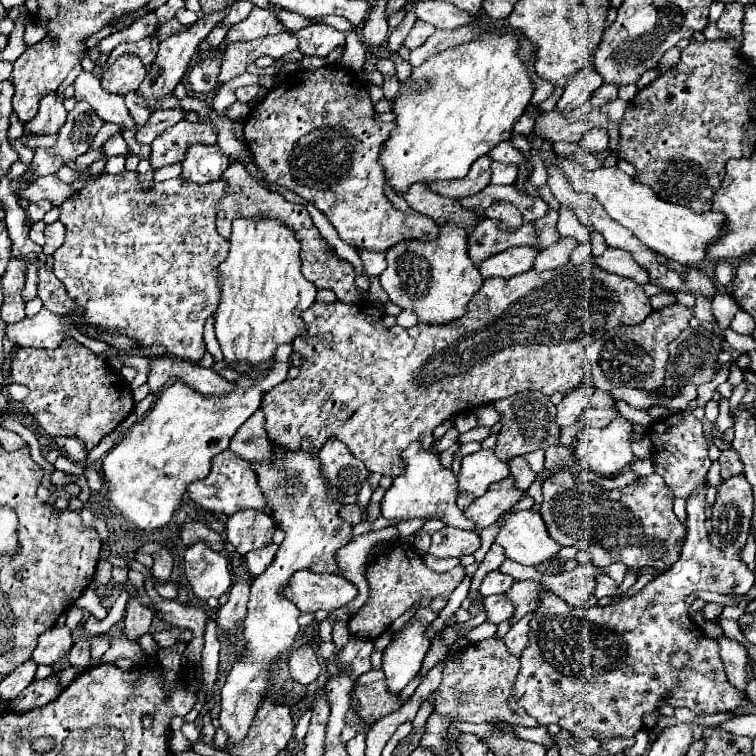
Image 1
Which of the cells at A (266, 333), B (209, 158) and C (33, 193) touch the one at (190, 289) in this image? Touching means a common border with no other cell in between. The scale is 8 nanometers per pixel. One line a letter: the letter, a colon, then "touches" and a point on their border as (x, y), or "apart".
A: touches (220, 275)
B: touches (197, 183)
C: touches (69, 199)

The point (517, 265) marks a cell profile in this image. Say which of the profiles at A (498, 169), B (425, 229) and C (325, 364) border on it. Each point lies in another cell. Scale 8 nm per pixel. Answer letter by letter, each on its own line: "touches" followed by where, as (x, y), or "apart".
A: apart
B: apart
C: touches (509, 277)

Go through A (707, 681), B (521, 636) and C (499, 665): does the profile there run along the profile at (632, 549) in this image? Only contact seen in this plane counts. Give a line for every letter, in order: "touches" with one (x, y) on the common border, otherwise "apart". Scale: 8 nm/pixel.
A: touches (679, 553)
B: apart
C: apart

